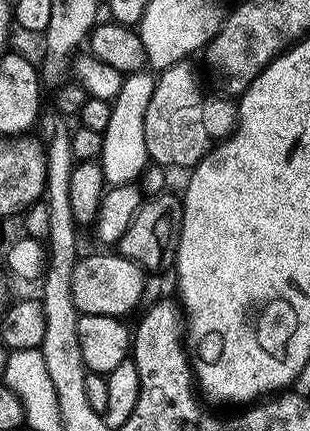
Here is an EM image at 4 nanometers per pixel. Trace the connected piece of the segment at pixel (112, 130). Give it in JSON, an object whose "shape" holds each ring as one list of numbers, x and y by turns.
{"shape":[[148,70,126,74,122,87,112,101,109,125,102,132,102,147,99,162,102,165,104,182,108,186,136,182,149,164,145,143,145,113,155,87,154,74]]}

